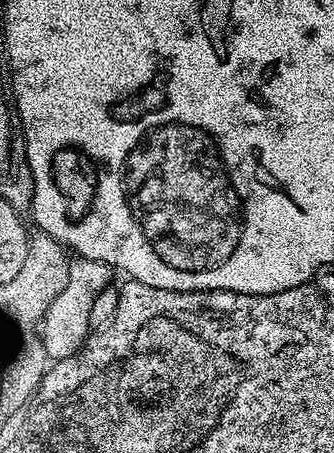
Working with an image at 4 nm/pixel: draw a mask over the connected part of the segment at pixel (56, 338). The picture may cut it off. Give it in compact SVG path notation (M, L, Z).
M79 257L70 262L67 285L55 296L53 303L47 308L47 316L41 322L43 349L52 362L73 355L87 340L92 332L89 311L93 311L93 299L97 299L97 295L101 295L101 291L112 284L111 273L113 274L112 266L105 264L104 261Z

